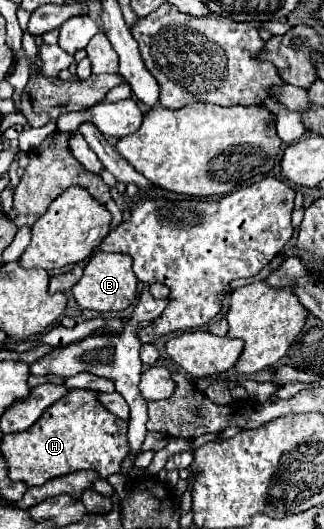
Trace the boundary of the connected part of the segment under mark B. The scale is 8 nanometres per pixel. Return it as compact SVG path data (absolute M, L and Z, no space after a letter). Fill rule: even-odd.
M95 252L85 266L83 278L73 286L73 296L81 308L97 312L119 312L129 308L137 300L137 276L133 274L131 258L127 254Z

